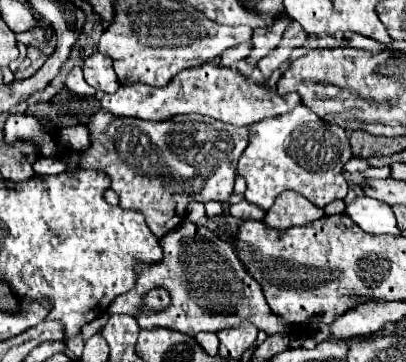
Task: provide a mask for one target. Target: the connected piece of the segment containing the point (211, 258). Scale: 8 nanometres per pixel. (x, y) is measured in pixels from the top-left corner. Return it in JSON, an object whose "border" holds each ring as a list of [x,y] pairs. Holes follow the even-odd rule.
{"border":[[[185,219],[179,227],[175,227],[171,233],[167,233],[161,239],[161,247],[165,251],[165,257],[161,263],[145,265],[139,271],[137,285],[119,295],[111,307],[109,313],[137,313],[137,323],[141,327],[171,327],[181,333],[187,333],[195,337],[201,331],[221,331],[225,327],[233,327],[241,321],[253,321],[259,329],[263,329],[267,335],[275,333],[291,333],[293,325],[289,325],[285,319],[277,317],[275,313],[259,313],[255,309],[243,309],[239,313],[229,313],[229,311],[211,311],[205,305],[197,305],[197,301],[209,301],[209,297],[263,297],[261,287],[257,281],[253,281],[247,271],[243,269],[239,257],[233,251],[233,245],[227,241],[221,241],[215,231],[207,227],[197,227],[189,219]],[[163,287],[169,291],[171,303],[157,311],[157,315],[143,315],[141,313],[141,301],[145,299],[145,293],[149,289]]]}

